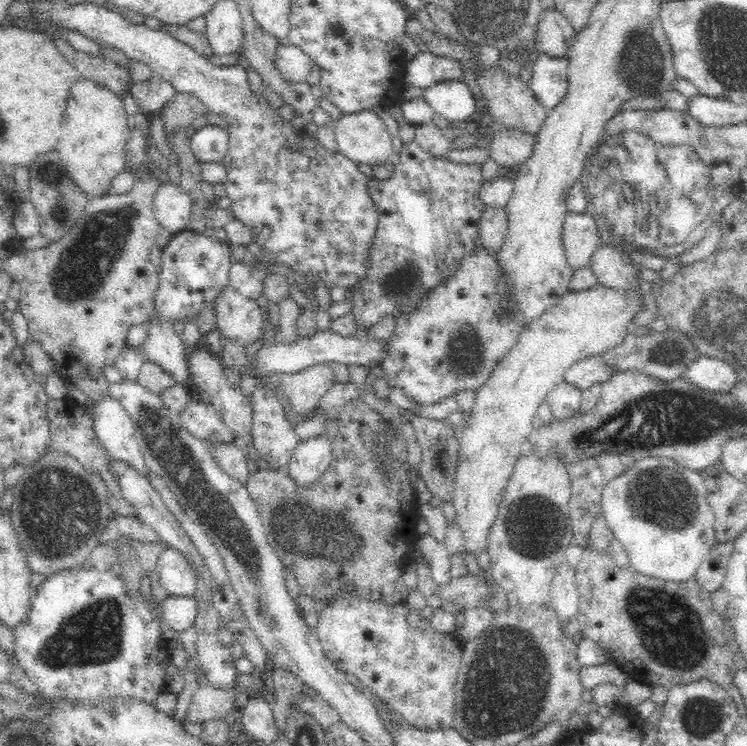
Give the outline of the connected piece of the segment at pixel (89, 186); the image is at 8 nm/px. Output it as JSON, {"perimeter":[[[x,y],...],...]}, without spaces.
{"perimeter":[[[92,81],[76,83],[68,97],[63,125],[65,131],[61,133],[55,149],[68,171],[68,177],[86,200],[103,197],[112,180],[128,170],[125,146],[129,139],[129,125],[122,97]]]}

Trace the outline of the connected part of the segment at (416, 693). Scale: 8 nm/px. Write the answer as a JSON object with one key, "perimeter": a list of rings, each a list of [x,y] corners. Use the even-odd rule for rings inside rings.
{"perimeter":[[[341,598],[334,600],[319,613],[316,635],[325,655],[336,668],[358,677],[360,685],[378,695],[383,702],[403,716],[406,724],[418,730],[436,730],[453,726],[455,717],[454,683],[461,664],[460,647],[454,636],[432,629],[429,620],[404,604],[389,606],[368,599]]]}

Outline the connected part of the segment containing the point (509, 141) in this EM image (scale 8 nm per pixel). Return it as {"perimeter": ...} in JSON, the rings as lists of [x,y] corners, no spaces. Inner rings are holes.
{"perimeter":[[[499,127],[490,135],[493,141],[487,149],[498,166],[522,164],[532,154],[535,145],[532,134]]]}

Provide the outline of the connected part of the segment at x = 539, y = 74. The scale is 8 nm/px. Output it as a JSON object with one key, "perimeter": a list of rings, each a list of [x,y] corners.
{"perimeter":[[[539,53],[533,58],[528,86],[536,100],[548,110],[554,108],[566,96],[569,80],[568,59]]]}

